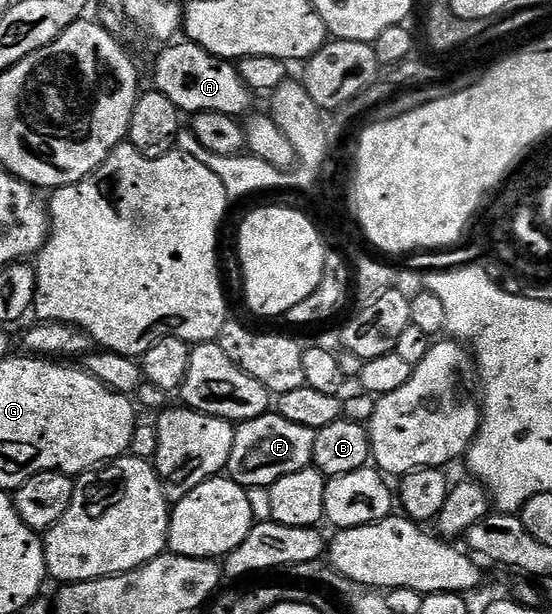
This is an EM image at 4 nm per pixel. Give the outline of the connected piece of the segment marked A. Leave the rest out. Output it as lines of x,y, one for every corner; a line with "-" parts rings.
186,39
179,40
164,44
160,48
163,50
156,55
154,88
170,99
183,115
217,111
221,115
239,119
250,114
253,92
243,81
236,66
222,57
214,57
200,45
194,45

